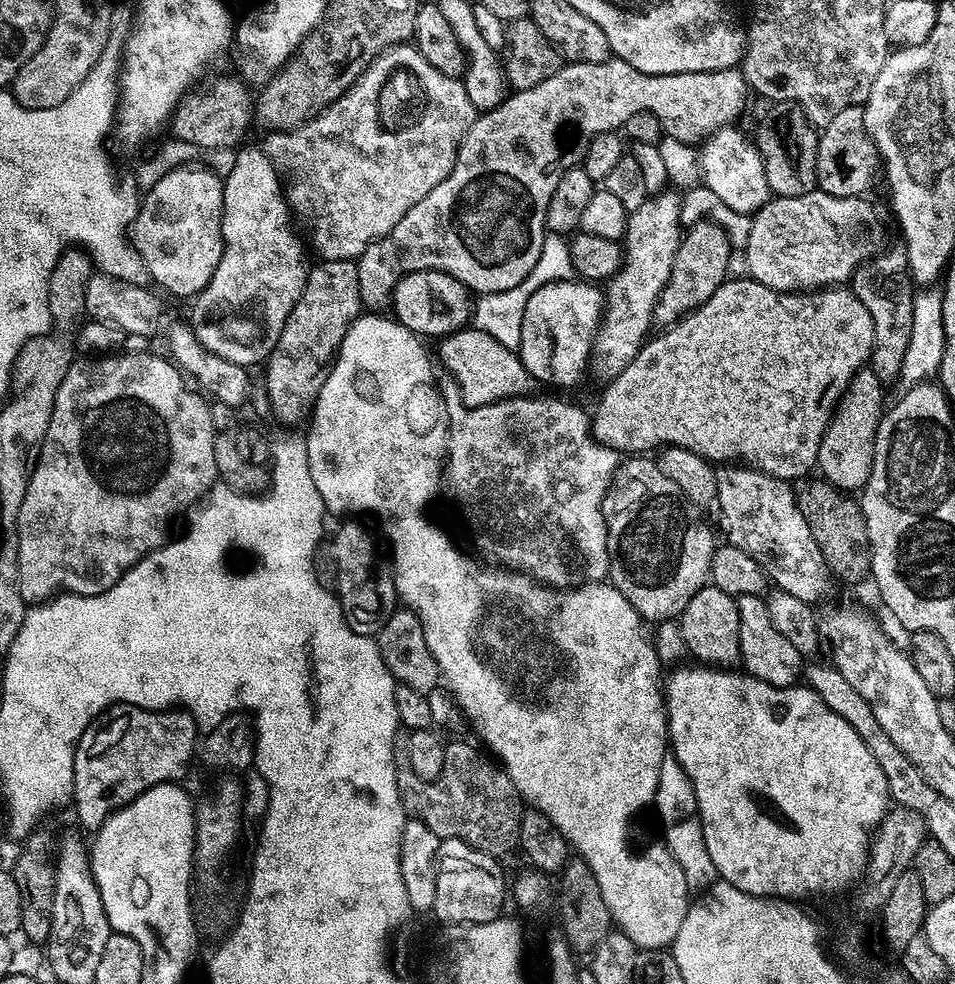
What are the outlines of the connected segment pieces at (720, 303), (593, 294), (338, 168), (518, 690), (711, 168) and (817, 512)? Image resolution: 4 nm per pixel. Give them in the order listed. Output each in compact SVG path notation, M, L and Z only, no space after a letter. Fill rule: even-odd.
M751 278L732 279L725 279L724 283L718 286L718 290L714 290L714 294L710 294L710 298L702 302L702 306L698 306L675 324L665 327L661 331L664 332L661 336L654 337L653 335L640 347L640 352L634 358L634 362L630 362L626 370L622 370L617 376L607 381L608 389L601 394L600 401L596 404L596 413L593 411L590 416L591 434L597 443L613 448L618 454L648 454L651 453L648 452L651 448L660 450L665 446L685 448L709 462L736 461L741 465L756 469L757 472L765 472L767 476L772 476L776 480L796 482L807 477L809 475L807 472L811 468L813 471L817 467L816 455L828 421L831 420L832 413L836 411L836 403L842 398L850 378L854 378L857 370L869 363L874 346L874 322L866 306L862 306L859 298L844 286L816 290L811 294L797 294L767 288Z
M559 280L530 294L520 327L518 355L533 381L566 388L580 376L590 358L590 347L602 316L602 292L595 283Z
M411 43L397 44L396 47L388 49L382 55L375 56L368 63L368 69L319 116L300 128L293 128L290 132L267 133L263 137L265 140L262 141L262 147L266 158L270 158L274 170L278 174L280 186L284 190L284 198L290 205L291 215L299 227L300 224L304 227L303 235L306 240L306 235L308 235L307 243L310 248L310 243L312 243L313 250L318 254L317 257L320 260L356 260L378 237L394 230L394 226L398 226L398 222L402 222L406 210L410 210L410 206L418 206L418 202L422 202L422 198L426 198L426 194L430 194L430 190L434 190L434 186L438 186L438 182L442 182L442 178L446 178L450 174L462 138L470 130L477 115L474 102L470 102L470 97L466 95L463 79L447 76L434 70L434 66L430 66L430 62L426 62L426 58L422 58L422 54Z
M388 314L357 316L356 321L346 330L346 338L342 338L339 350L334 353L334 359L325 375L324 385L318 394L316 405L311 410L310 423L307 425L309 428L306 443L310 478L314 478L314 486L318 486L318 494L322 494L322 502L329 513L369 512L370 515L376 516L385 538L388 539L388 548L392 551L390 571L399 603L415 612L417 619L420 620L426 646L434 656L434 662L440 667L443 683L451 693L455 707L459 711L461 708L472 719L472 728L480 735L479 743L502 765L504 772L511 778L513 786L519 792L521 801L528 803L529 800L528 804L545 815L553 827L565 837L569 849L579 859L588 863L598 882L598 890L606 902L608 913L612 916L612 924L619 931L624 932L626 938L635 944L637 949L667 949L678 934L690 905L688 879L682 866L678 866L678 862L668 853L663 843L636 845L635 824L636 815L656 799L660 763L670 748L666 692L662 687L662 680L659 680L662 662L656 653L656 645L650 639L649 633L648 636L644 633L646 624L640 619L640 613L634 610L634 606L630 606L627 598L613 588L611 583L584 582L588 584L582 585L581 588L568 588L565 592L555 592L554 589L540 584L544 582L537 582L523 571L513 570L508 566L487 568L486 565L471 560L428 517L428 503L439 494L440 484L442 488L442 481L446 476L450 404L440 397L439 390L431 384L432 360L424 349L425 341L406 326L399 324L391 315L384 315Z
M739 127L720 128L703 141L699 149L702 184L718 194L723 203L734 211L755 214L768 203L770 193L766 182L766 170L755 143L739 132Z
M823 478L815 479L809 479L804 482L809 484L801 483L801 488L795 489L796 505L810 526L810 534L814 534L814 542L818 542L818 550L822 550L822 558L826 558L829 573L837 581L849 580L849 585L856 585L869 575L872 566L872 547L868 541L864 515L859 503L849 493Z

